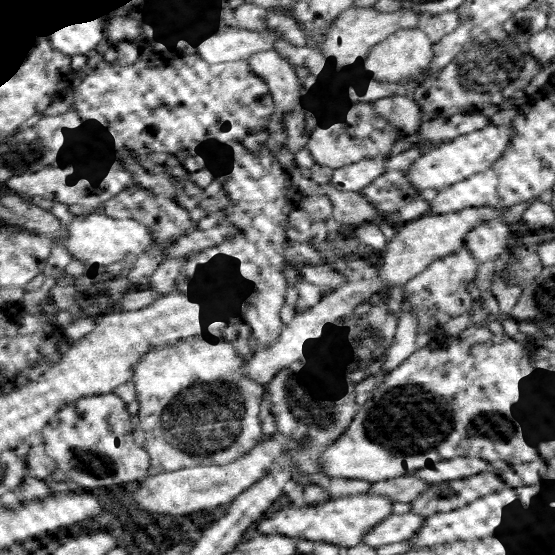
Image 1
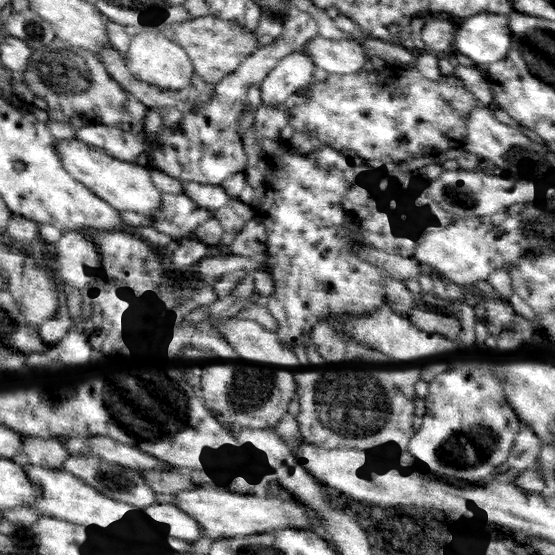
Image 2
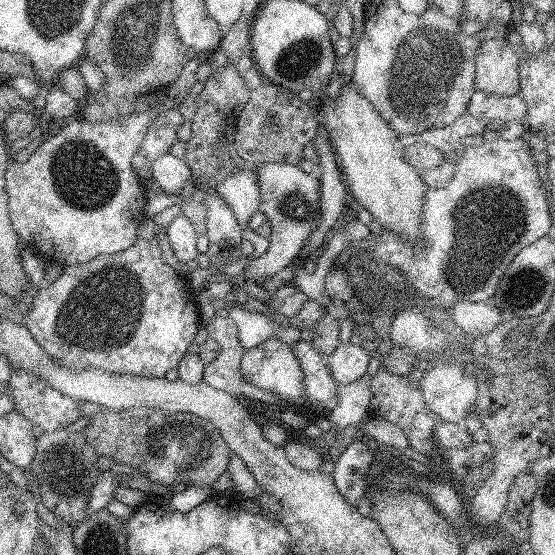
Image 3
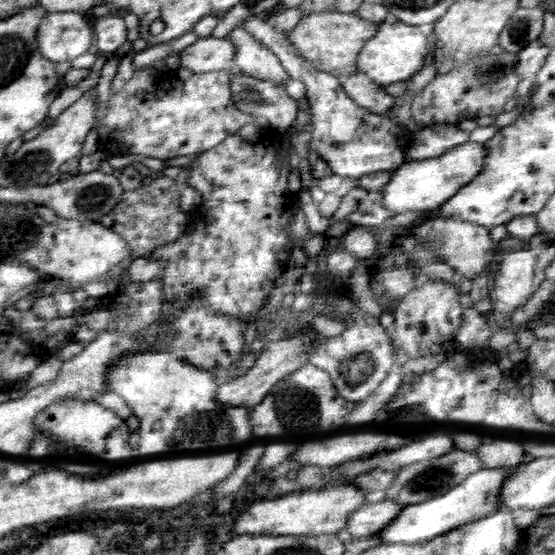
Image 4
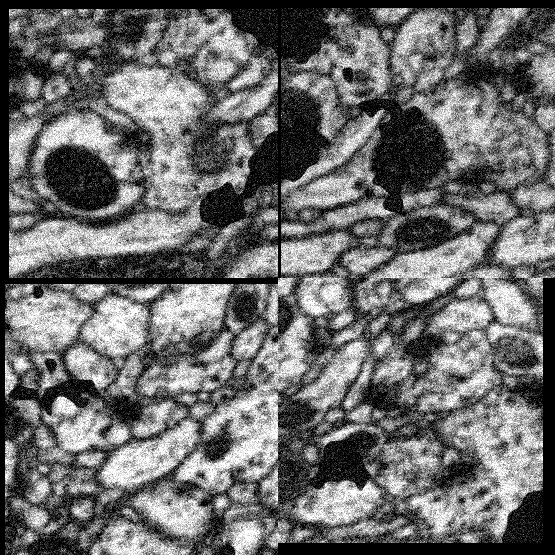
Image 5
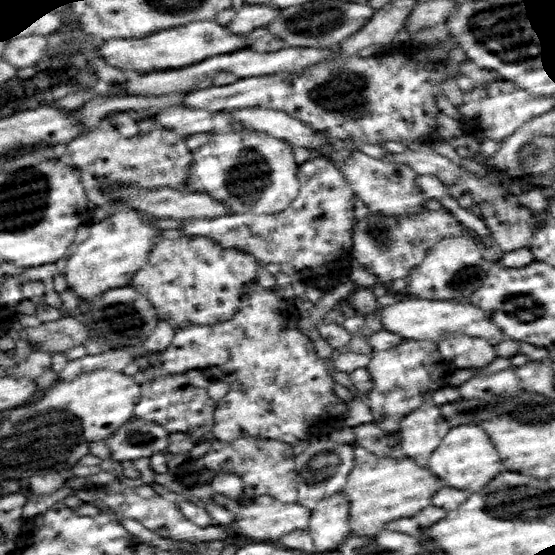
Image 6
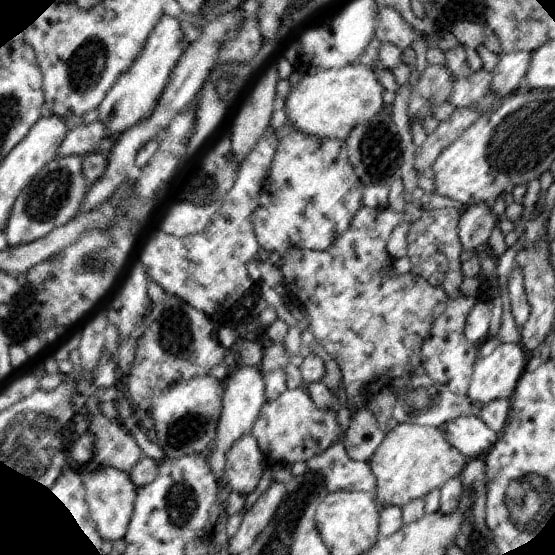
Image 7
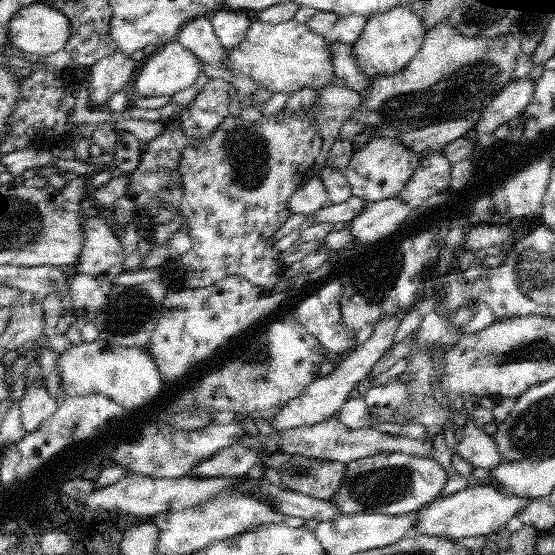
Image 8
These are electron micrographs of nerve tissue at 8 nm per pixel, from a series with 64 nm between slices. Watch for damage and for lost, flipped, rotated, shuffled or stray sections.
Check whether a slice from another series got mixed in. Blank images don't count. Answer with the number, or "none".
3

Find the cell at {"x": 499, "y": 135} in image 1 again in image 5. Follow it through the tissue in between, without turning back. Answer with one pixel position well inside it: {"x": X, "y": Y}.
{"x": 139, "y": 462}

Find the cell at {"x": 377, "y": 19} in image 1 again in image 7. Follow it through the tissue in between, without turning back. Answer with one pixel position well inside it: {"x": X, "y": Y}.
{"x": 412, "y": 460}

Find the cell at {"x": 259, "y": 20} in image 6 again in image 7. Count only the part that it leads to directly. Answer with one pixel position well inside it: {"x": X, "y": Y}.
{"x": 79, "y": 140}

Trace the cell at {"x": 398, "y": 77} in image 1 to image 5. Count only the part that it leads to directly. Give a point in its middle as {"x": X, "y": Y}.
{"x": 121, "y": 325}

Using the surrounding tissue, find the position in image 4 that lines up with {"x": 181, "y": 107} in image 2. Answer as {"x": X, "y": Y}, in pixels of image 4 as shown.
{"x": 373, "y": 101}

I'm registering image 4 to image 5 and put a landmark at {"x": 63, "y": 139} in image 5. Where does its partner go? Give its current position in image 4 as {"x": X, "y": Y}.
{"x": 54, "y": 423}

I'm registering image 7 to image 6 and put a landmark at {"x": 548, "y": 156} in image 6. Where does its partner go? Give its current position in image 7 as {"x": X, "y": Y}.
{"x": 27, "y": 445}

